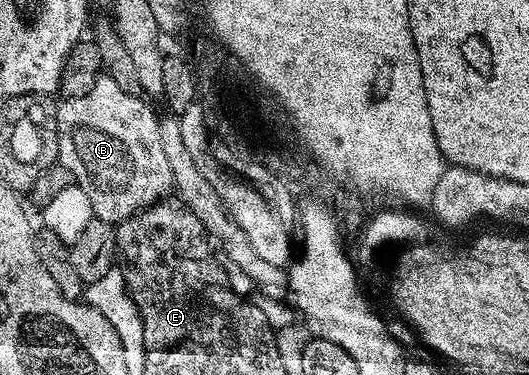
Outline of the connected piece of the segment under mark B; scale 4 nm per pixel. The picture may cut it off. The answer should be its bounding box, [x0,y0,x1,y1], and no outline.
[58,75,174,221]

